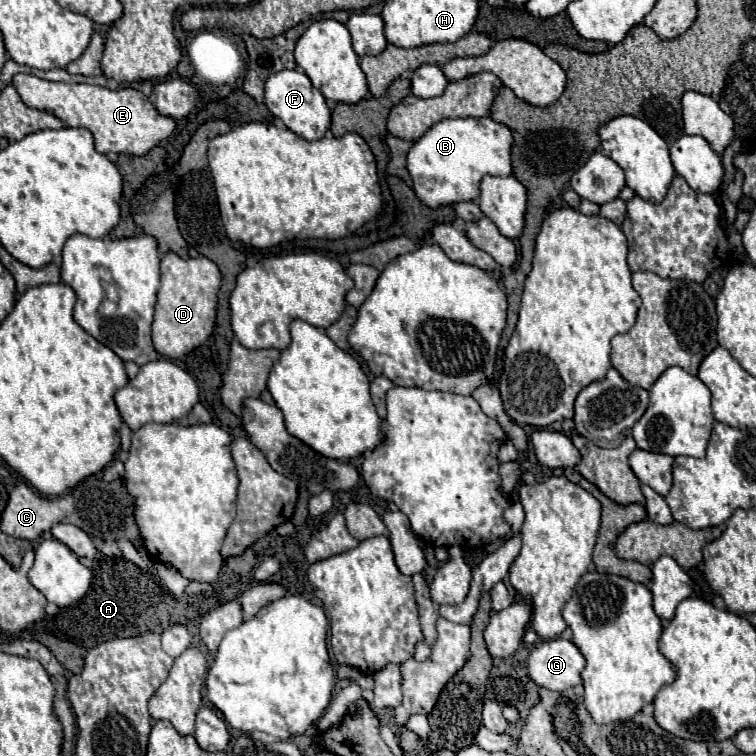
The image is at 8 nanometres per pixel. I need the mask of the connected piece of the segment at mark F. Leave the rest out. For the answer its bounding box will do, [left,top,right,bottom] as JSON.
[264,70,330,140]

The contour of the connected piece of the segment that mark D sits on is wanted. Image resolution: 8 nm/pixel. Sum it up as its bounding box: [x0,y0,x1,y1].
[152,252,220,358]

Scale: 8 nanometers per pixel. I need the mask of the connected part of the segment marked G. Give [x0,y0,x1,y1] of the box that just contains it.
[528,638,586,690]

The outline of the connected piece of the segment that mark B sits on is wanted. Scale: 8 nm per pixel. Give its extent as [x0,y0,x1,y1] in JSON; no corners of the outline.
[408,118,512,208]

